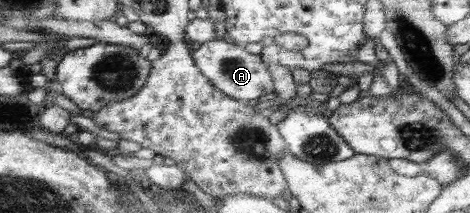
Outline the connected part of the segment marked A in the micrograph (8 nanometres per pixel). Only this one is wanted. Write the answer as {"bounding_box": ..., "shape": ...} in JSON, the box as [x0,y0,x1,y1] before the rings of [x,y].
{"bounding_box":[193,39,274,102],"shape":[[[214,39],[201,44],[200,48],[193,52],[193,56],[202,74],[205,74],[214,86],[231,98],[246,102],[274,93],[274,76],[259,49],[239,45],[235,41]]]}

